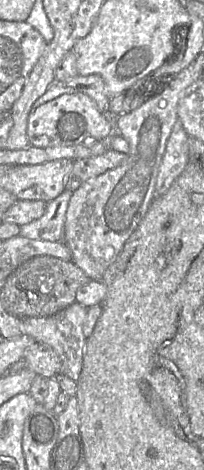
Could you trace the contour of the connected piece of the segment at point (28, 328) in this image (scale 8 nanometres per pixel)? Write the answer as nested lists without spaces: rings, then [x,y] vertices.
[[[74,302],[69,307],[50,317],[20,318],[21,334],[33,338],[37,343],[50,346],[61,360],[61,373],[77,382],[82,370],[87,339],[83,332],[86,316],[87,308]]]

